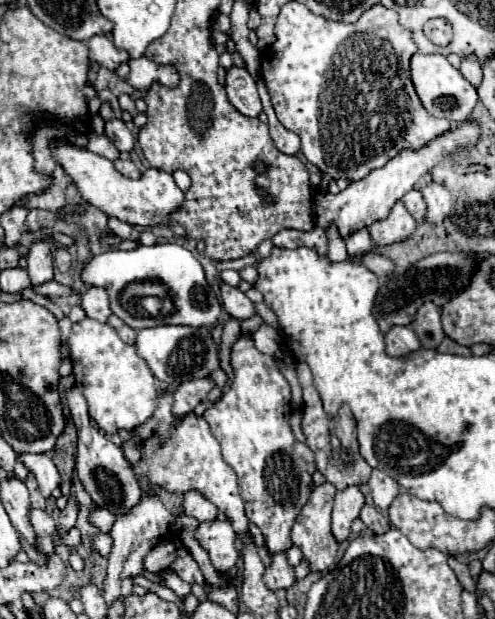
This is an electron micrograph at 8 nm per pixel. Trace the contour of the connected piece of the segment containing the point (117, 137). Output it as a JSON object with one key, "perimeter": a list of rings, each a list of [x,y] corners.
{"perimeter":[[[110,120],[106,122],[106,136],[112,140],[112,144],[120,150],[120,152],[132,152],[134,150],[134,136],[132,132],[126,128],[126,124],[122,120]]]}

